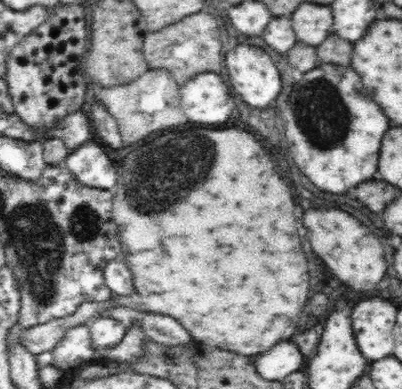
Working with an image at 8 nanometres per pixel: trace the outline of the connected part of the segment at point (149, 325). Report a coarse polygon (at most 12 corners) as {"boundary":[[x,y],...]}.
{"boundary":[[141,313],[148,338],[166,346],[190,341],[188,331],[168,315]]}

